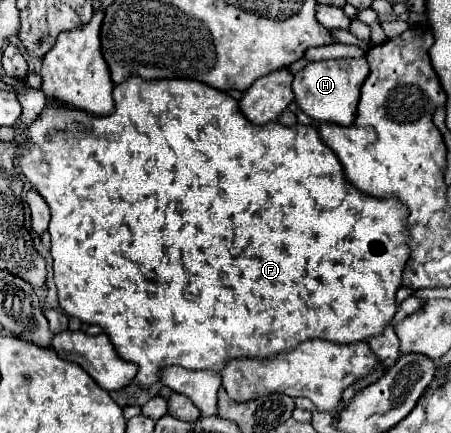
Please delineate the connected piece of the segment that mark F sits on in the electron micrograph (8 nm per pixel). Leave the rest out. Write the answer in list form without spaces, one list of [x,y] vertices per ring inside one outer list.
[[[130,76],[114,86],[114,104],[116,110],[112,114],[92,116],[86,110],[48,100],[38,118],[22,132],[26,146],[18,164],[52,212],[50,254],[54,258],[54,282],[60,308],[68,316],[100,326],[110,336],[118,356],[138,366],[138,374],[132,380],[134,384],[152,386],[160,382],[160,372],[168,366],[222,372],[234,358],[270,360],[310,338],[352,344],[380,334],[384,326],[392,322],[396,314],[396,290],[400,288],[402,270],[410,256],[406,244],[406,208],[396,198],[372,198],[352,186],[344,178],[338,156],[322,142],[314,126],[296,124],[288,128],[280,122],[256,126],[240,112],[238,100],[188,78],[144,80],[140,76]]]

